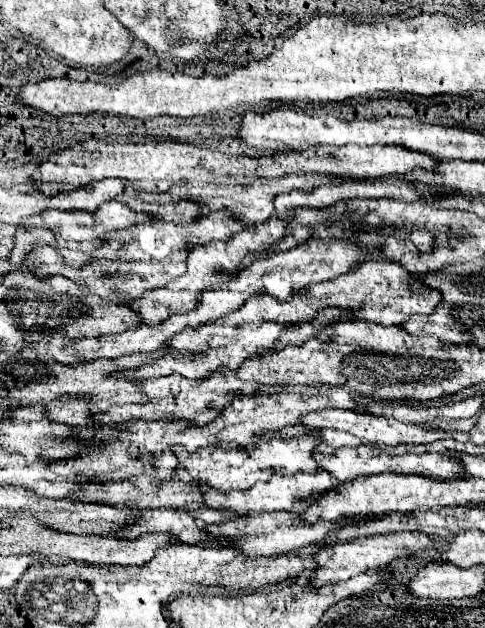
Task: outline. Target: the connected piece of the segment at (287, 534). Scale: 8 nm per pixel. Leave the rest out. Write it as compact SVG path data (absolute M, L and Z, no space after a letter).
M261 513L261 517L249 517L249 519L229 519L219 525L207 525L205 531L217 539L231 539L229 547L235 547L245 557L269 557L277 553L287 553L291 549L307 549L313 545L313 541L321 541L325 533L339 529L341 525L349 521L337 521L337 525L329 525L329 521L317 521L317 525L293 525L293 517L297 513Z

